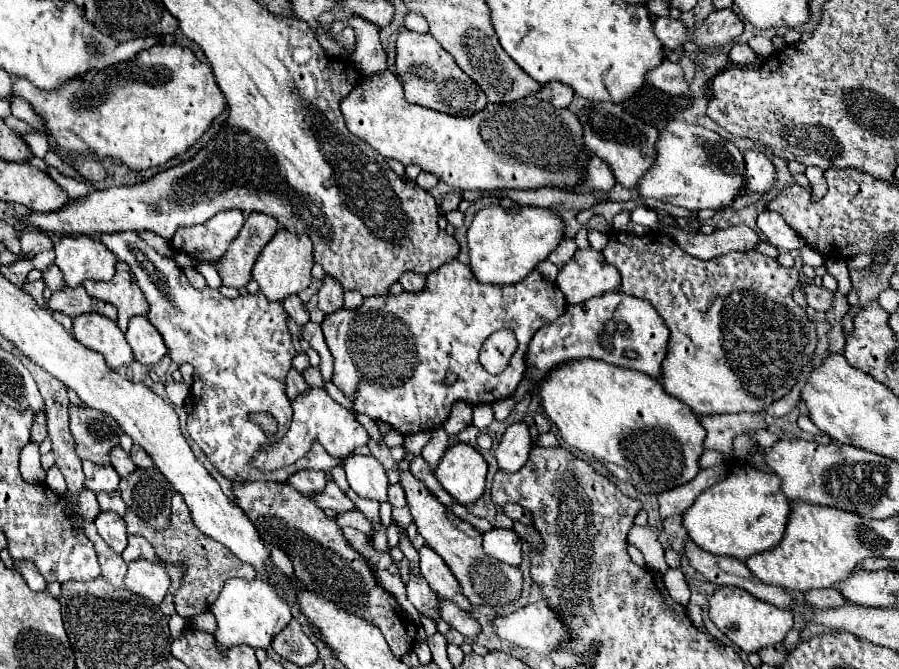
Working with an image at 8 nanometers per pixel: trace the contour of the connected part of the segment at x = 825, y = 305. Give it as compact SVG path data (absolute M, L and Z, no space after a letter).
M814 284L804 286L804 292L806 292L806 300L812 308L816 308L820 312L828 312L832 308L834 292L830 292L826 288L820 288L820 286L814 286Z

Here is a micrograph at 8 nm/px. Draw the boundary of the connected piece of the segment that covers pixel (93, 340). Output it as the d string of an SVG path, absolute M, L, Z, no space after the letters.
M92 312L74 318L72 336L86 348L100 352L112 370L128 366L134 360L130 344L126 342L118 324L102 314Z

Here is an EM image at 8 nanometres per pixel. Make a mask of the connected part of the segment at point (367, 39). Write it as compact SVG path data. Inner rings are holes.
M348 16L346 24L356 32L356 48L352 52L352 62L362 76L372 76L386 68L386 54L378 40L378 26L362 16Z

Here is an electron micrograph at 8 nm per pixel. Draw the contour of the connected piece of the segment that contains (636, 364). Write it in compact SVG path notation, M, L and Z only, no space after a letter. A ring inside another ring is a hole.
M620 290L568 306L558 320L540 328L528 346L526 364L532 380L530 390L536 390L538 384L560 364L582 358L596 358L620 368L630 368L646 372L652 378L660 378L662 362L668 354L668 338L670 330L654 306L648 300L628 296ZM614 300L620 302L616 302L612 310Z

